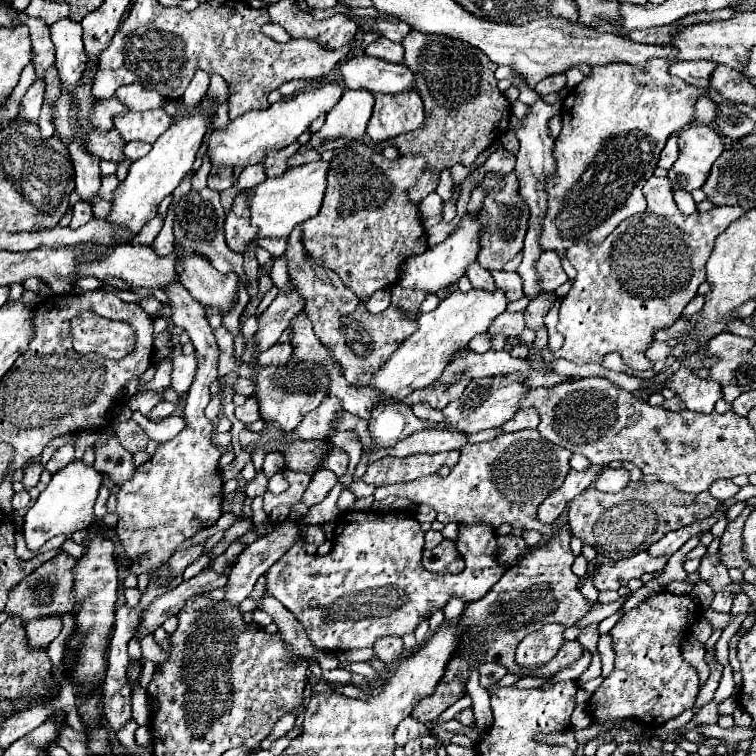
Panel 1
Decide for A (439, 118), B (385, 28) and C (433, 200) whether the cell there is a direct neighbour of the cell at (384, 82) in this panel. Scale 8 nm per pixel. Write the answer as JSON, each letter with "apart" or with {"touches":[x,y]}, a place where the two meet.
{"A":{"touches":[409,72]},"B":"apart","C":"apart"}

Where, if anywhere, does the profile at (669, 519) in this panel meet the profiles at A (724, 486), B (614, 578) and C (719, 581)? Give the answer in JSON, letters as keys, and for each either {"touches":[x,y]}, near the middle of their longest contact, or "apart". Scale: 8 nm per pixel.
{"A":{"touches":[714,496]},"B":{"touches":[621,557]},"C":"apart"}

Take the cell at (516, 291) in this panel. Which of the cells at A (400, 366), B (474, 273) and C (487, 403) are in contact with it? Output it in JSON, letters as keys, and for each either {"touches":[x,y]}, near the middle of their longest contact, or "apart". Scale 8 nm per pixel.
{"A":{"touches":[504,293]},"B":{"touches":[493,279]},"C":"apart"}

